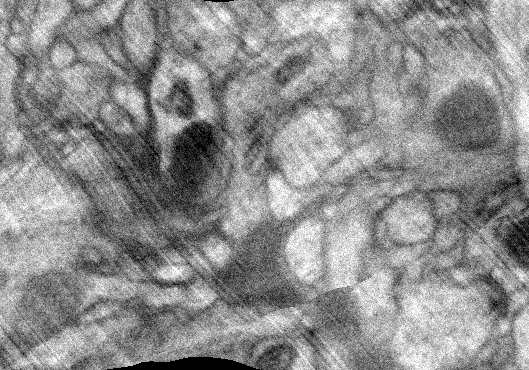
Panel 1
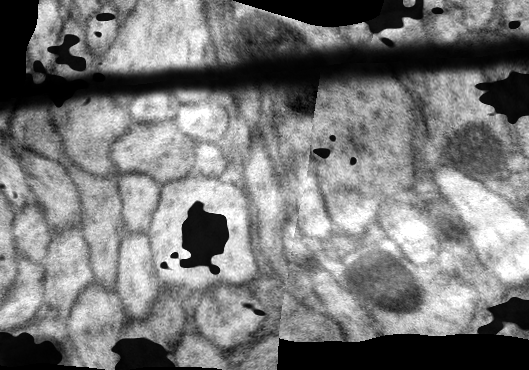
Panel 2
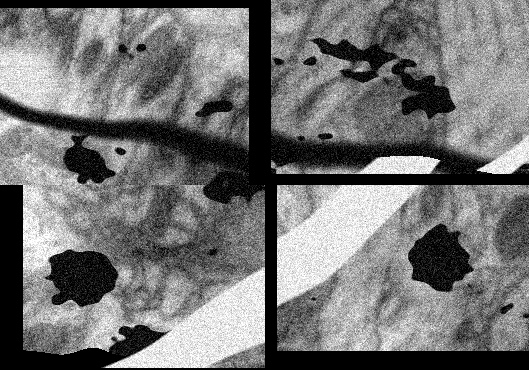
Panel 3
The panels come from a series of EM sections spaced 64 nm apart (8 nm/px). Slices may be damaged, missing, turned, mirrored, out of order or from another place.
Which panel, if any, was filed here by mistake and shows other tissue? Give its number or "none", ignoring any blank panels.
2

